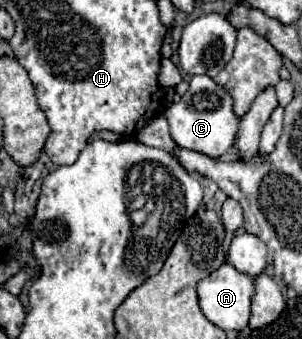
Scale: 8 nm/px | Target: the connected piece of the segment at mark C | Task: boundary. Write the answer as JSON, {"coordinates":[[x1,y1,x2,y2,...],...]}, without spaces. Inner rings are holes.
{"coordinates":[[193,76,189,82,189,90,181,96,181,100,165,110,171,138,181,148,195,150,211,158,219,158,233,146,233,138,239,126,239,120,233,114,231,104,233,100,227,94,227,90,217,86,209,76]]}

